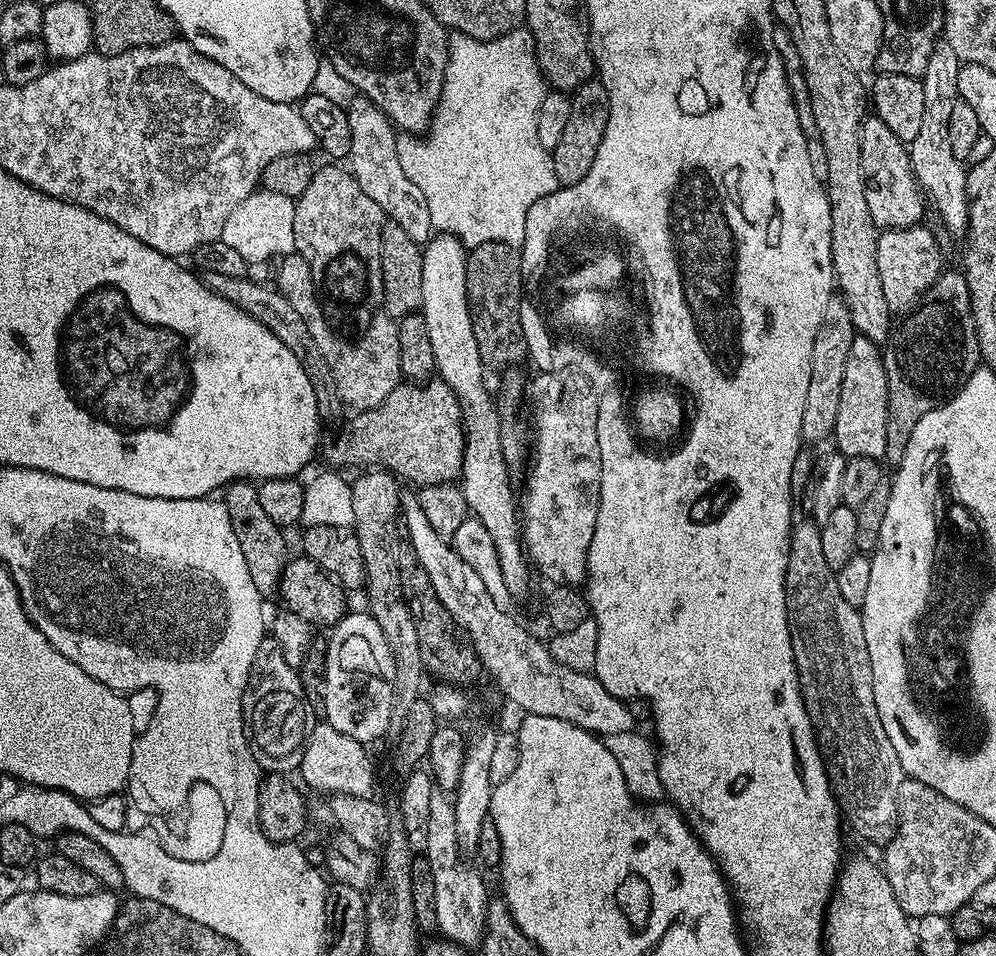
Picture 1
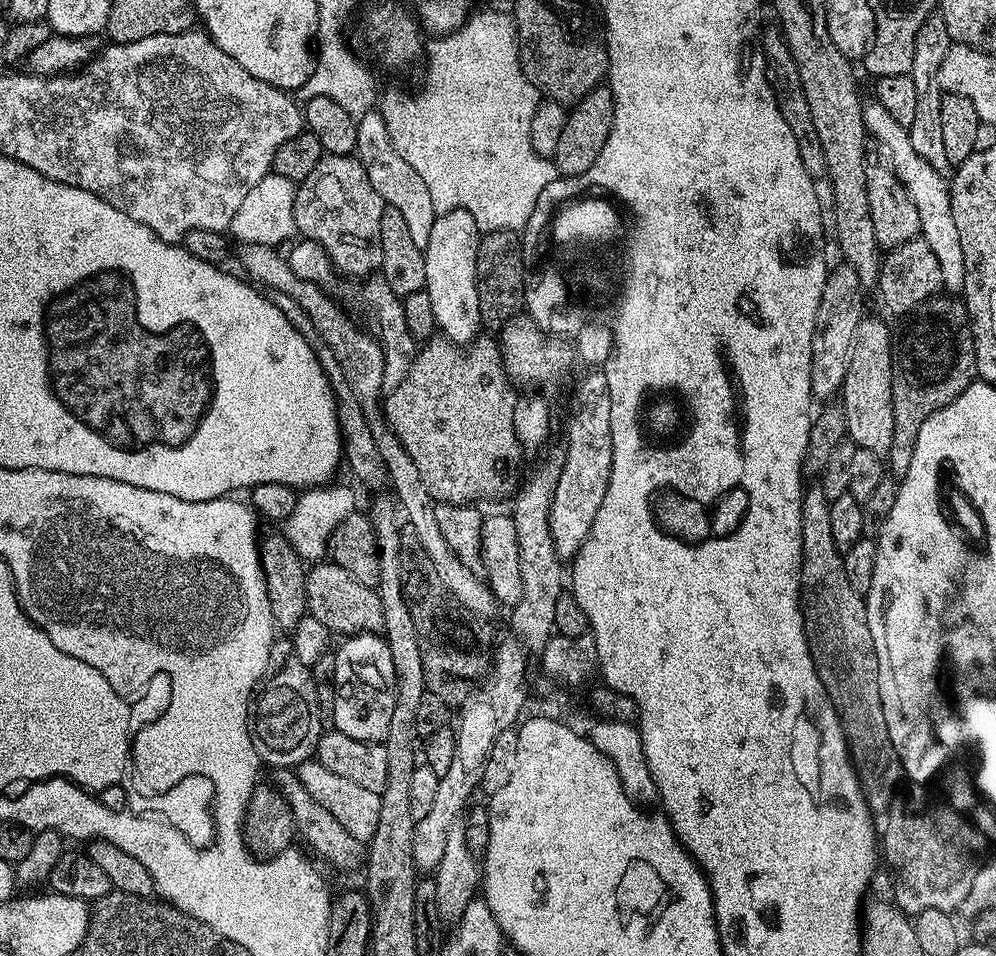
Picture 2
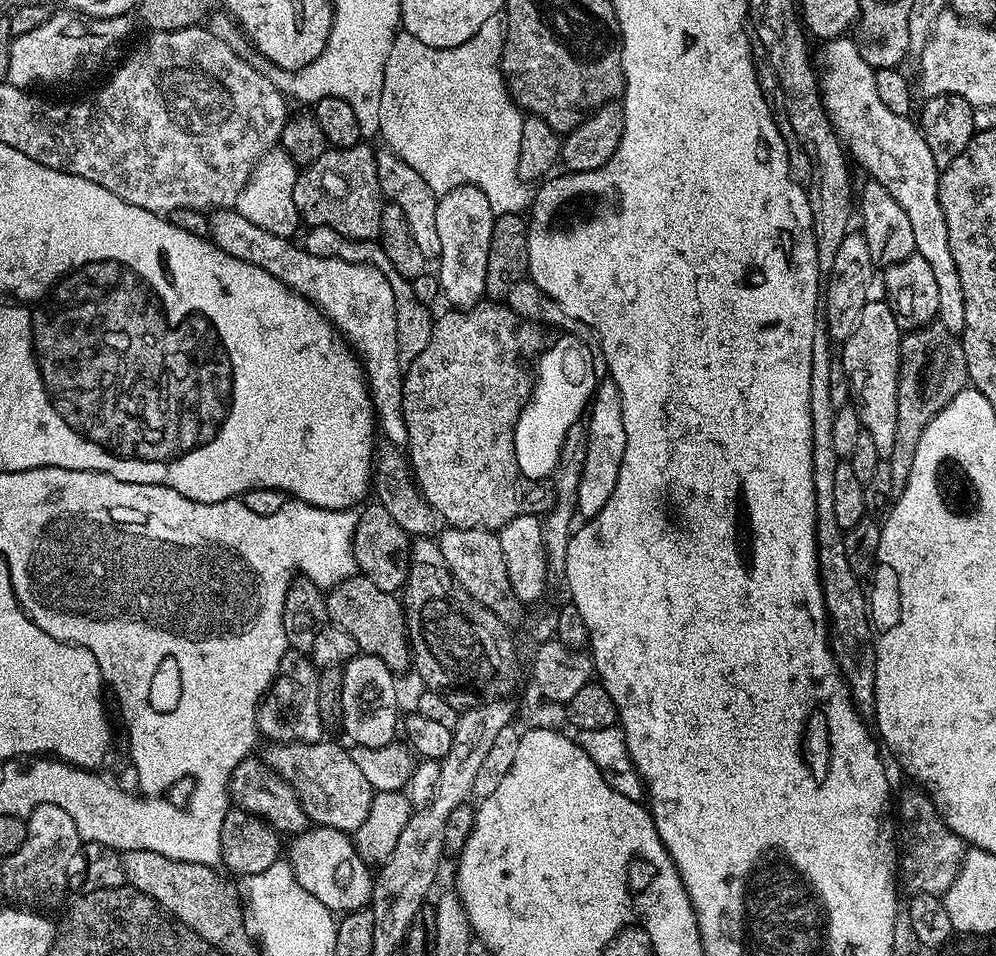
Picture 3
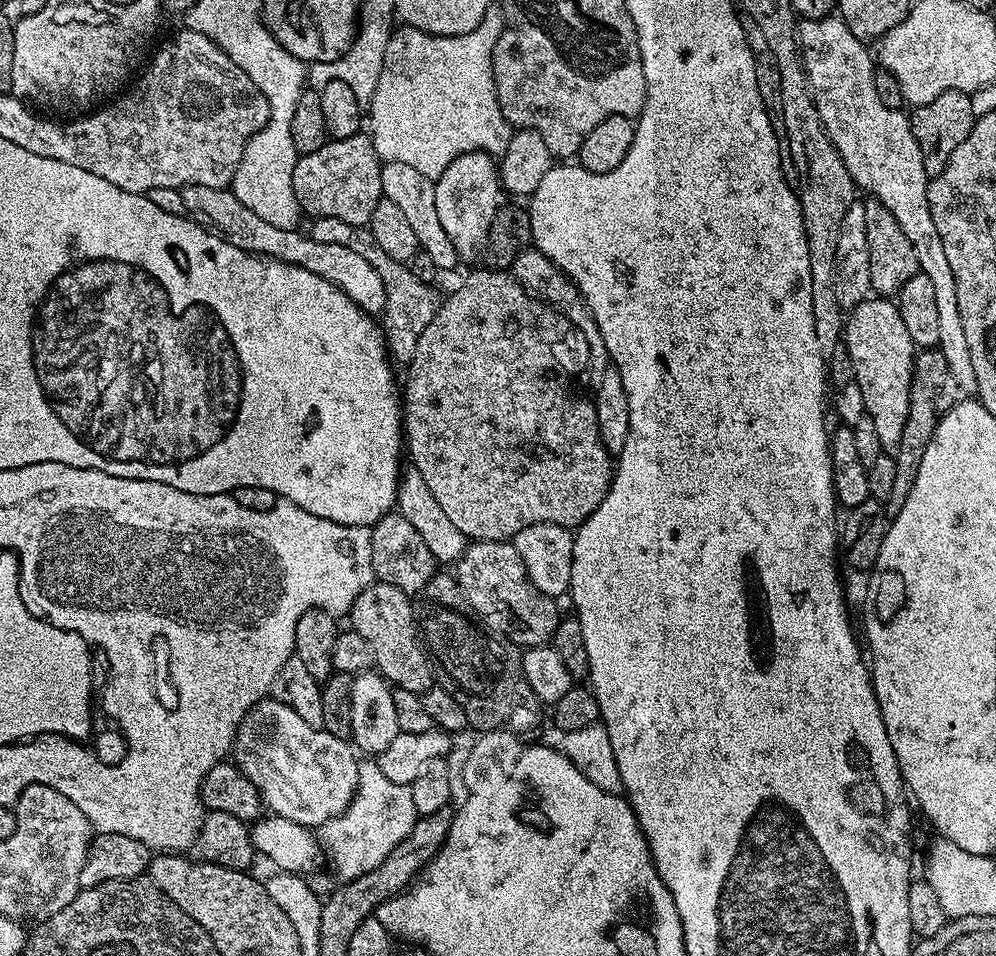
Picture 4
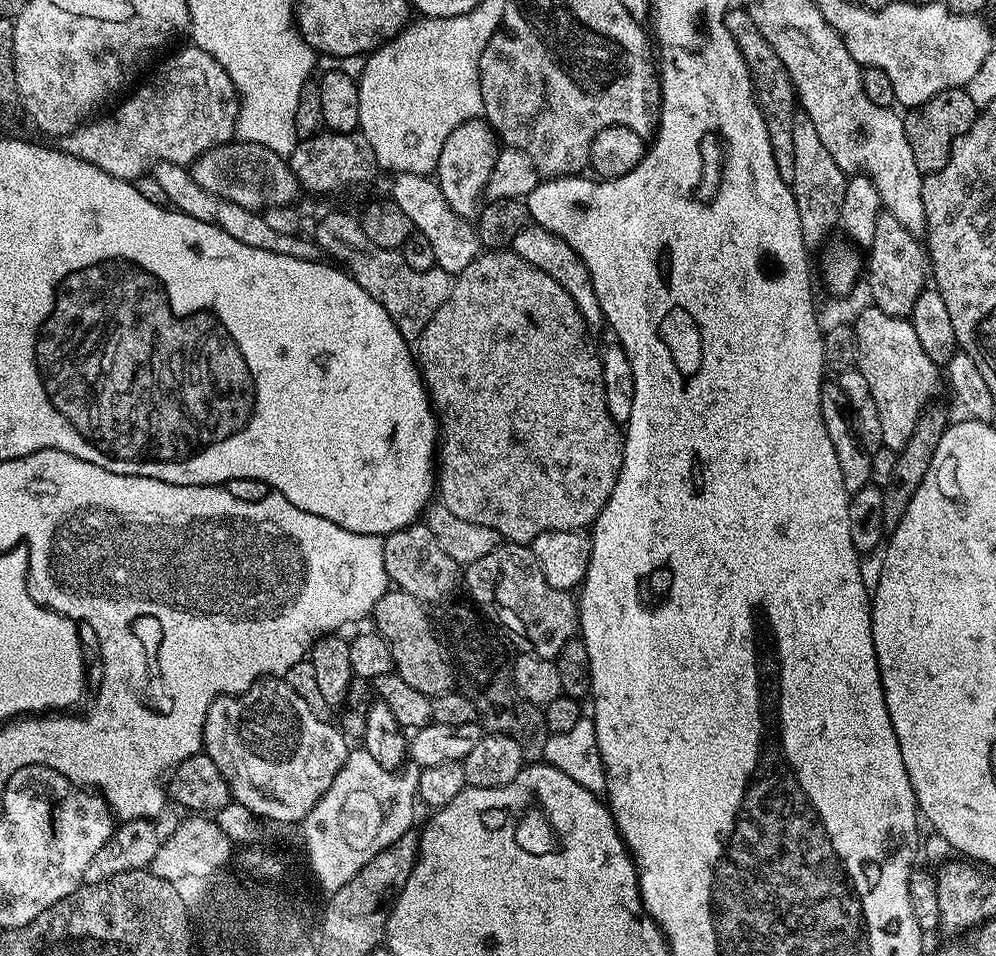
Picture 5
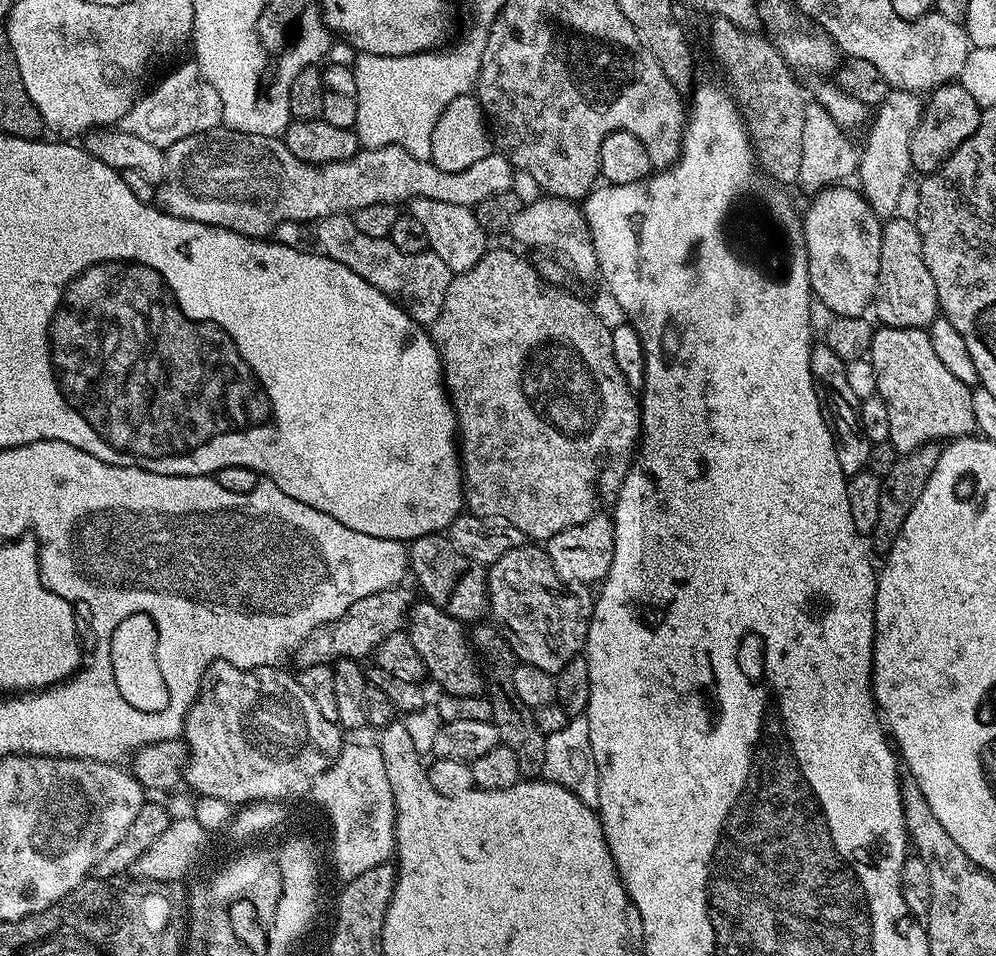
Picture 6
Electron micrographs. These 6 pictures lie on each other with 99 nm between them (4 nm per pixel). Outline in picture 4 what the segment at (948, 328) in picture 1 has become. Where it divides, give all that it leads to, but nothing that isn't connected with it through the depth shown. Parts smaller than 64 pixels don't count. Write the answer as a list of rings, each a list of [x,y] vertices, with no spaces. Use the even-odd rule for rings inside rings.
[[[938,347],[917,351],[916,361],[912,367],[912,385],[908,395],[908,413],[906,427],[902,430],[902,442],[898,442],[896,458],[896,475],[890,498],[886,501],[889,517],[902,510],[902,502],[910,494],[910,486],[914,478],[918,478],[918,466],[922,466],[922,454],[926,454],[926,446],[930,446],[930,438],[934,438],[934,430],[938,430],[938,422],[958,403],[961,395],[959,386],[950,375],[950,366],[946,366],[946,358],[942,358]]]

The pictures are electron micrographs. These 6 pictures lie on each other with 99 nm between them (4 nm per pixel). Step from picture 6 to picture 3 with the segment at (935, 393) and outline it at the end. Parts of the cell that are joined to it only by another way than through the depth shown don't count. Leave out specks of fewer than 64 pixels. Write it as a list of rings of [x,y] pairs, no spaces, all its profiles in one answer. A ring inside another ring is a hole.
[[[884,298],[869,299],[861,308],[861,316],[857,319],[850,338],[843,341],[844,357],[842,363],[846,374],[850,377],[850,388],[856,400],[854,407],[863,432],[870,434],[874,446],[882,458],[886,458],[894,450],[894,434],[898,430],[898,370],[900,369],[900,338],[902,335],[894,312]]]

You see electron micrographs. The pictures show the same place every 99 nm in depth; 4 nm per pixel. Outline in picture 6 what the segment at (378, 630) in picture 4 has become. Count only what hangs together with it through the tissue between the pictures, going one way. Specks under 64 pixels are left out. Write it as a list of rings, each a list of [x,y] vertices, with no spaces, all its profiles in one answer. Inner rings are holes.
[[[431,602],[417,603],[406,620],[408,641],[414,646],[414,650],[418,650],[425,673],[430,680],[432,676],[433,682],[440,687],[439,691],[463,696],[479,696],[485,691],[486,680],[477,657],[470,651],[470,636],[466,628],[464,632],[464,628],[465,625],[461,621],[455,620]]]

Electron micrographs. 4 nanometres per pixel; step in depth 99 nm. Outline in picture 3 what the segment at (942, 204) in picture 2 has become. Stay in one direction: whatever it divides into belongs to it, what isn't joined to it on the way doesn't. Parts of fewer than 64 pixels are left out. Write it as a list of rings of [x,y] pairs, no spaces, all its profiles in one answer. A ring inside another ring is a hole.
[[[847,35],[827,41],[820,52],[822,71],[818,76],[824,108],[844,145],[847,155],[868,171],[873,180],[882,182],[892,197],[906,210],[910,226],[914,229],[916,254],[926,260],[935,275],[939,289],[938,323],[948,332],[963,333],[966,322],[966,306],[962,294],[962,278],[958,278],[958,266],[954,266],[954,254],[950,254],[950,236],[946,234],[946,218],[938,202],[938,182],[941,169],[937,168],[926,138],[913,121],[902,114],[894,114],[882,103],[882,97],[874,83],[876,69],[862,58],[855,39]]]

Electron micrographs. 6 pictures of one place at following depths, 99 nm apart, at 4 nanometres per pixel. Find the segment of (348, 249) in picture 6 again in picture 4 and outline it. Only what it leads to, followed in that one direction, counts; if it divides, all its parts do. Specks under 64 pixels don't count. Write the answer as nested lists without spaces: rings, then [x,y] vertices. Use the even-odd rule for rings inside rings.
[[[325,216],[315,217],[311,223],[310,235],[315,241],[332,242],[335,245],[372,251],[370,252],[372,266],[385,283],[386,304],[382,316],[383,319],[388,319],[386,344],[390,349],[391,359],[397,365],[407,366],[412,361],[414,346],[418,346],[418,338],[422,330],[430,326],[430,318],[434,318],[436,313],[438,296],[436,300],[435,291],[437,289],[433,285],[418,282],[418,278],[407,263],[390,258],[390,254],[382,254],[382,250],[376,247],[374,238],[367,227],[350,226],[350,222],[342,222],[342,218],[326,218]]]

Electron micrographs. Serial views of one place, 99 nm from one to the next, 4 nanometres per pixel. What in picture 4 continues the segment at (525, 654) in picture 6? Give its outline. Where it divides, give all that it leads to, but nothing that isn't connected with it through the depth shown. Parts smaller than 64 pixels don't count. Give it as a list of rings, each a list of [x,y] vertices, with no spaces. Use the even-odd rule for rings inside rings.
[[[502,540],[469,543],[454,565],[454,575],[468,605],[493,632],[499,632],[521,649],[536,648],[551,641],[562,613],[556,609],[557,601],[553,597],[542,594],[542,590],[534,586],[515,543]]]

